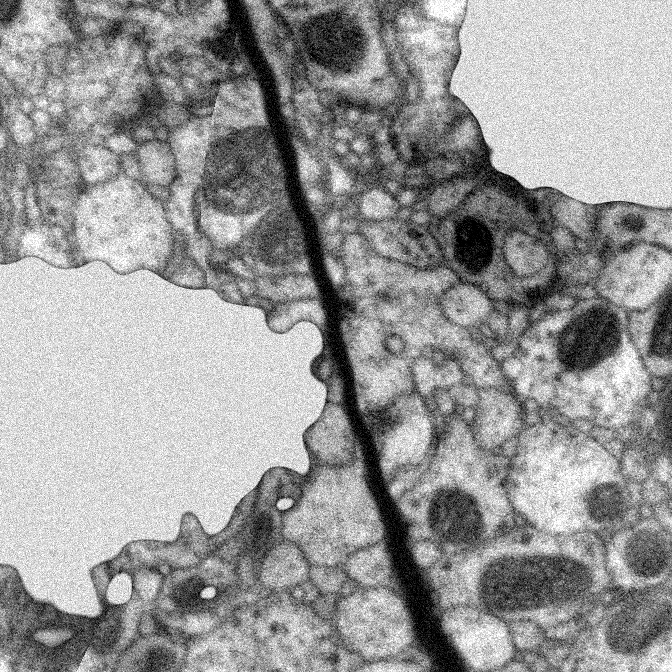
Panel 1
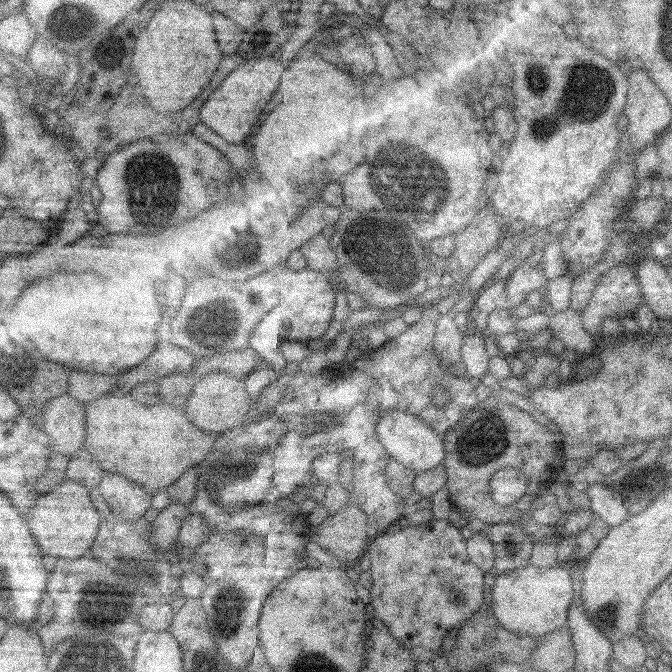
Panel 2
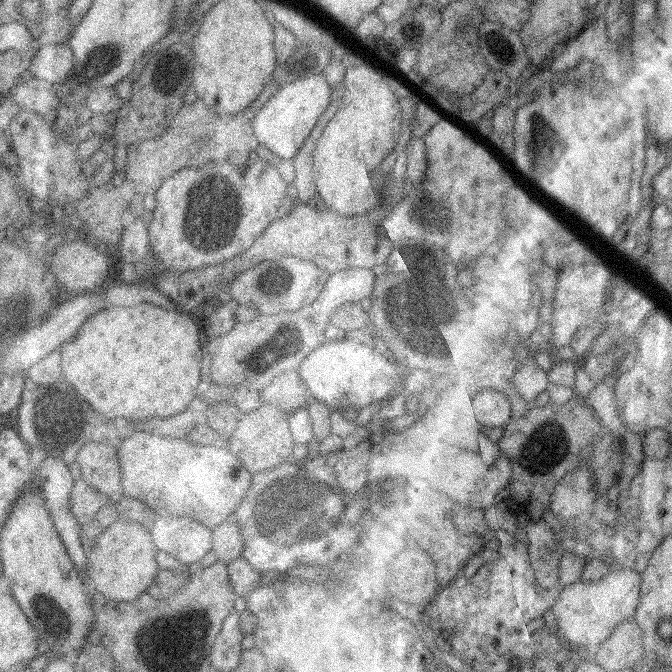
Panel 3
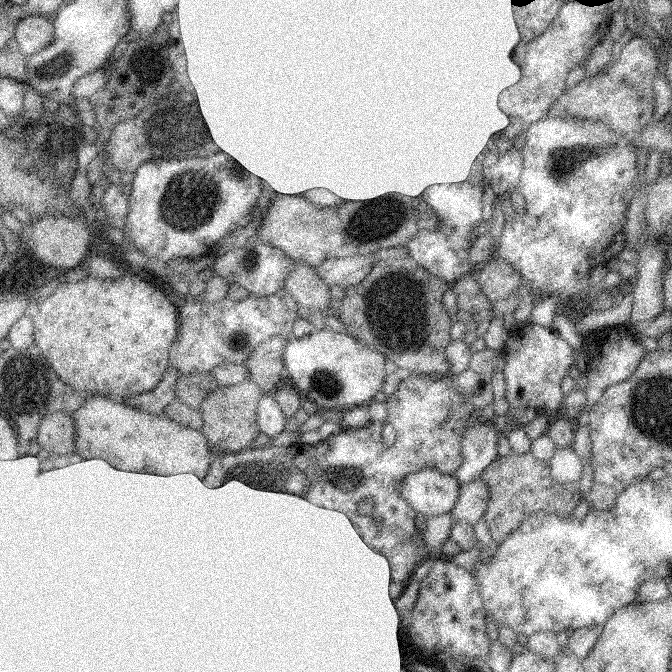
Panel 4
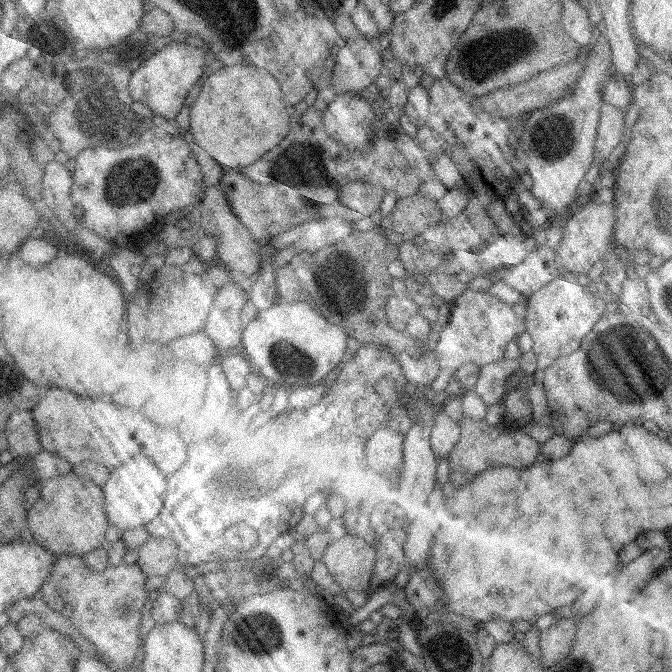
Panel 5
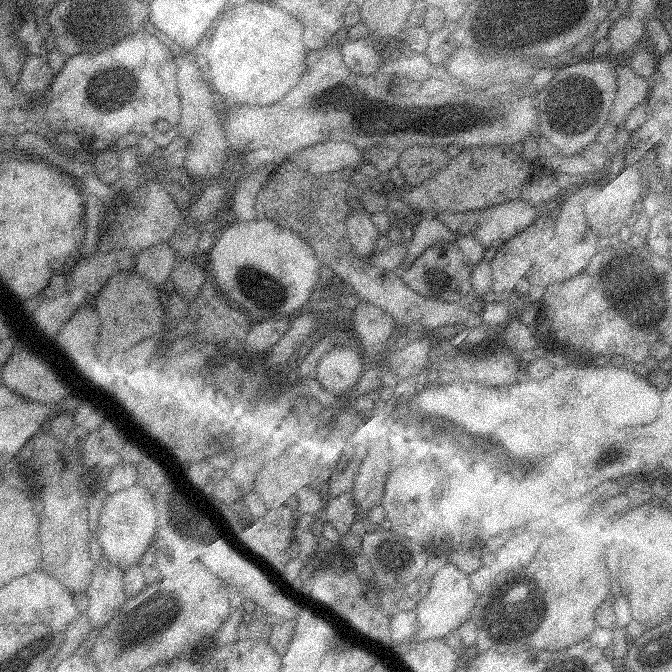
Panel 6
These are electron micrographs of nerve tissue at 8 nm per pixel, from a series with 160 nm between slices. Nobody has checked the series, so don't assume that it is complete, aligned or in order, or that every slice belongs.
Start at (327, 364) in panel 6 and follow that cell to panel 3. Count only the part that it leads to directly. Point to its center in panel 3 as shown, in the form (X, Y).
(466, 477)

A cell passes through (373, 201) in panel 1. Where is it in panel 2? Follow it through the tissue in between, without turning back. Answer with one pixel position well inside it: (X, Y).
(476, 362)

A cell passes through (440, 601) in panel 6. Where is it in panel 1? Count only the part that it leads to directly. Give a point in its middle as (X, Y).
(635, 278)

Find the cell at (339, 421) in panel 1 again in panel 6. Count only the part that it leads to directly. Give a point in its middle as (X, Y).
(131, 309)

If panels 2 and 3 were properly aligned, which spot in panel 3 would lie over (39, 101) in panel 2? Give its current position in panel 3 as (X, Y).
(98, 131)

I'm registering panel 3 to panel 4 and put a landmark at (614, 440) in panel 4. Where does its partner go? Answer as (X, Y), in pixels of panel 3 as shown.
(655, 371)

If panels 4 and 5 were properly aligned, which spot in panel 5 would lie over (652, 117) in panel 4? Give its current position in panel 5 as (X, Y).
(557, 60)

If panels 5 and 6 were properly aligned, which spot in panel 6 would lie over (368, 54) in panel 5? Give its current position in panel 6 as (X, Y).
(400, 2)

